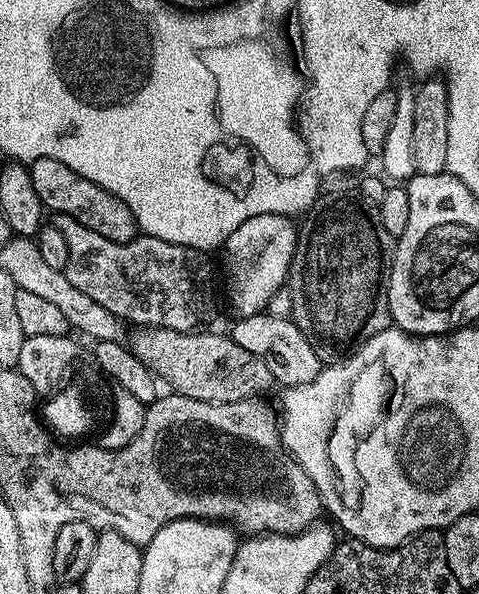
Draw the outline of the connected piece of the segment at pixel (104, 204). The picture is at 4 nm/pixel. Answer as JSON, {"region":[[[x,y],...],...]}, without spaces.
{"region":[[[35,159],[28,171],[35,185],[35,195],[39,195],[50,214],[67,215],[83,223],[83,227],[91,227],[91,231],[103,235],[103,239],[111,239],[115,243],[127,243],[138,237],[137,220],[131,207],[127,207],[123,199],[111,195],[111,191],[99,187],[99,183],[91,183],[89,177],[79,175],[79,171],[71,171],[67,163],[59,163],[59,159]]]}

